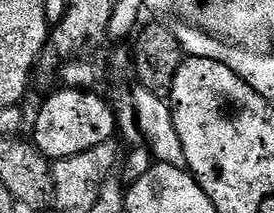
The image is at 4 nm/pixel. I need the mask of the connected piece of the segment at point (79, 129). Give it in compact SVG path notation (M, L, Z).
M59 88L56 94L43 98L43 107L33 133L35 147L48 160L58 160L77 156L77 152L89 152L97 144L105 144L116 137L116 112L105 97L98 98L91 90L71 90Z

